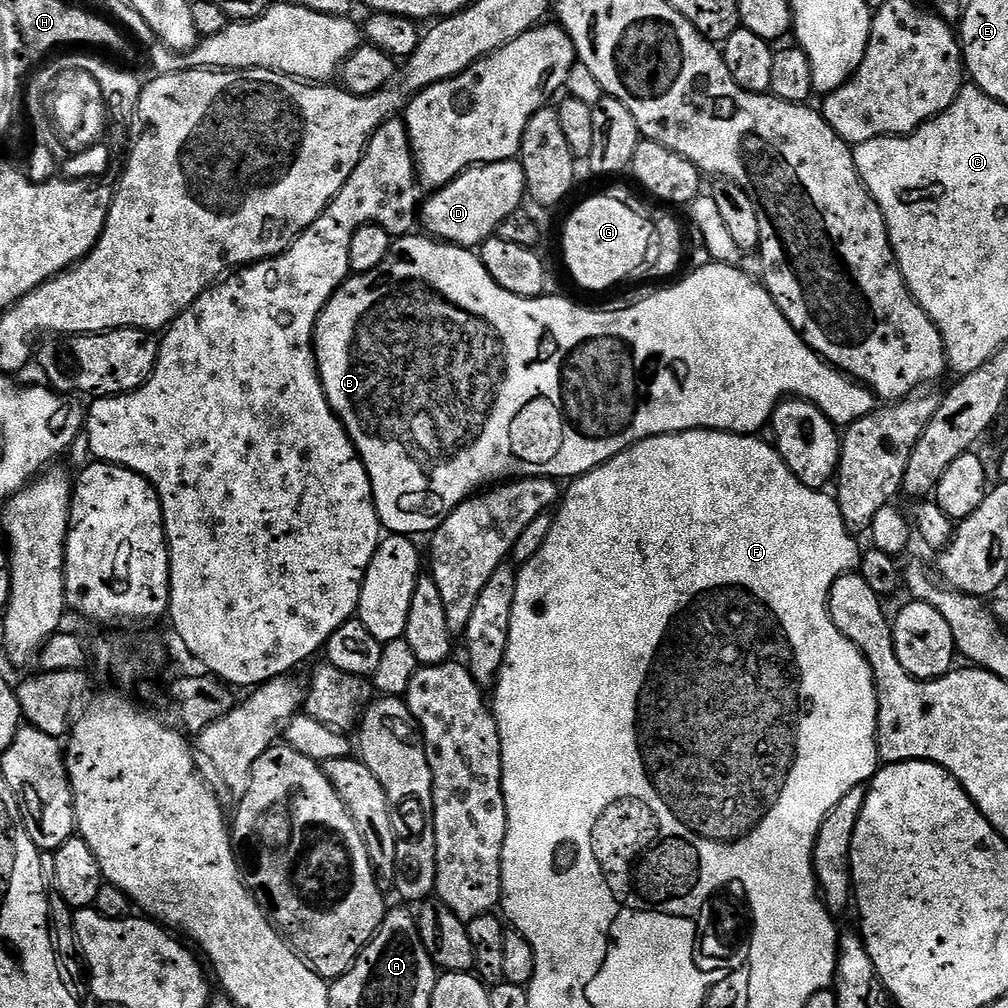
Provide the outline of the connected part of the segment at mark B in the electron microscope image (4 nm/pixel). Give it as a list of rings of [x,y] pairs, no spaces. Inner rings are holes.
[[[409,234],[393,239],[392,249],[382,262],[378,262],[378,266],[374,266],[374,270],[349,275],[317,318],[314,337],[316,369],[320,371],[320,381],[326,398],[336,411],[337,418],[344,423],[344,429],[348,431],[356,453],[366,466],[381,525],[397,536],[416,538],[419,537],[419,532],[435,532],[436,527],[462,501],[489,486],[526,476],[584,476],[614,458],[619,452],[655,436],[675,436],[681,432],[701,430],[756,434],[763,424],[771,421],[772,411],[785,398],[809,400],[837,426],[858,422],[858,418],[866,418],[878,407],[876,393],[841,372],[839,368],[832,367],[823,356],[815,352],[797,334],[794,326],[790,326],[790,322],[763,283],[759,279],[748,277],[737,266],[708,262],[705,268],[690,273],[685,280],[677,279],[673,288],[664,288],[661,292],[630,305],[629,308],[616,308],[613,312],[595,312],[592,308],[575,308],[570,301],[551,294],[510,294],[510,290],[502,290],[502,286],[498,286],[498,282],[490,278],[486,266],[475,251],[461,248],[458,244],[429,238],[427,235],[416,235]]]

